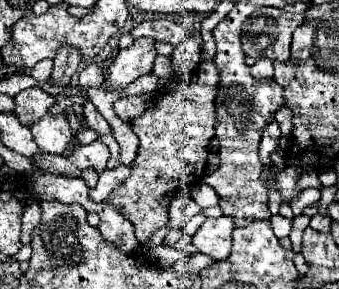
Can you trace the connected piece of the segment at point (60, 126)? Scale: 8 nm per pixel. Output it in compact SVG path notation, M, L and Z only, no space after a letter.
M43 115L43 119L31 125L31 133L45 153L63 153L71 141L71 127L65 115Z

